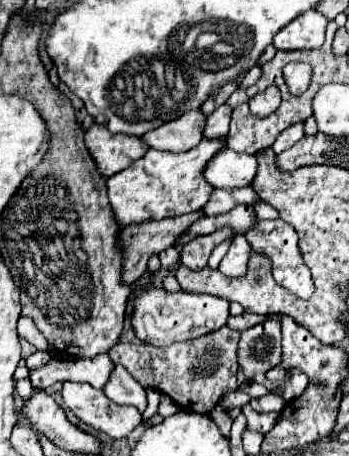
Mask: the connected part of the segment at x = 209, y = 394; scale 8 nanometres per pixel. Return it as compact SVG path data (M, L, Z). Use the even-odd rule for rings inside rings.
M222 326L216 332L210 332L206 336L200 336L198 340L184 340L174 342L166 346L164 350L154 348L152 344L116 344L108 356L114 364L124 366L130 376L140 382L144 388L154 388L164 394L168 394L182 410L186 412L198 412L208 414L224 394L234 392L238 388L236 384L236 346L240 340L240 332ZM140 356L150 356L150 366L140 366Z

